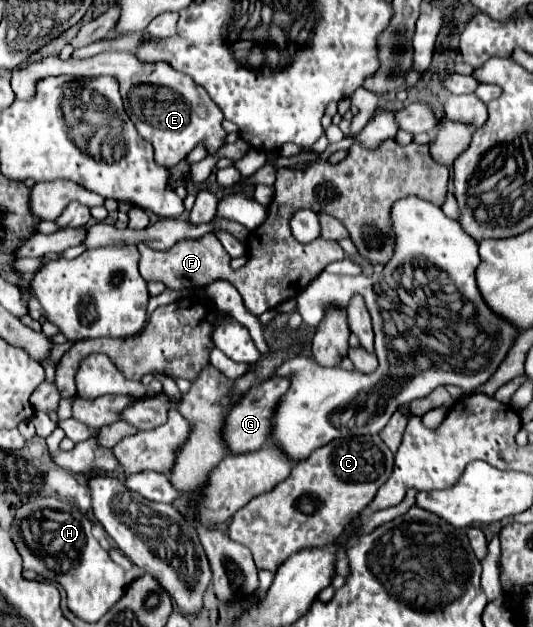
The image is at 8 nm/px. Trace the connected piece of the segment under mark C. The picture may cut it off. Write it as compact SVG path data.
M379 435L335 439L297 463L291 475L277 487L257 495L257 499L239 509L231 519L229 537L253 553L259 571L275 573L289 555L303 547L331 543L373 501L373 495L389 479L391 471L393 453Z

